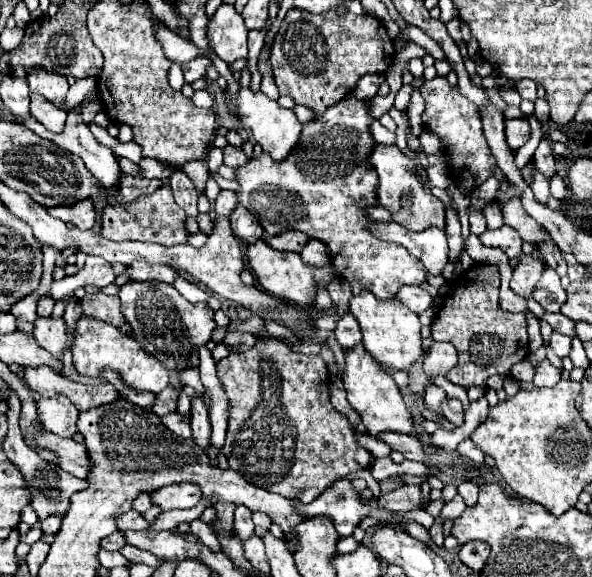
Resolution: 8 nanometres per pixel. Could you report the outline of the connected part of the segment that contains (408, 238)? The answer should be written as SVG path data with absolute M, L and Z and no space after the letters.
M371 221L371 231L379 239L393 241L409 249L413 257L421 259L431 275L441 275L443 267L447 265L447 237L443 229L425 229L421 233L413 233L395 221Z

